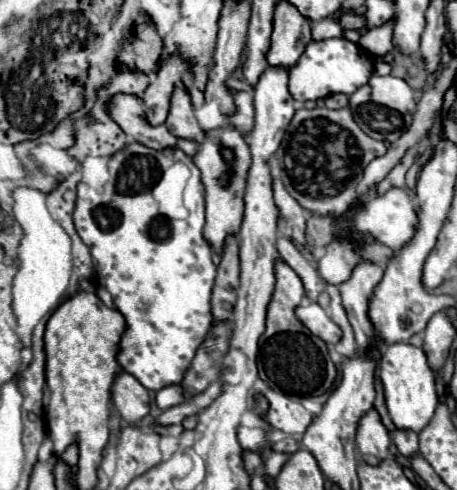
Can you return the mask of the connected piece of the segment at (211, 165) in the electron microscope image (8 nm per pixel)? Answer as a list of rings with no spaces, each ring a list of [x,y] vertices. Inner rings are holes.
[[[218,128],[206,134],[204,142],[200,144],[198,154],[192,158],[194,164],[202,172],[202,184],[206,188],[206,226],[204,226],[204,238],[212,244],[216,252],[222,252],[224,238],[228,234],[236,234],[242,222],[242,192],[246,184],[246,172],[250,166],[250,150],[248,144],[244,142],[242,134],[234,128]],[[220,148],[232,148],[234,152],[234,162],[228,164],[220,156]]]

